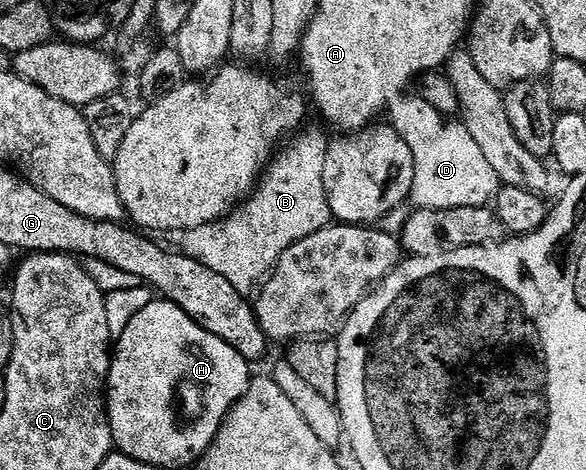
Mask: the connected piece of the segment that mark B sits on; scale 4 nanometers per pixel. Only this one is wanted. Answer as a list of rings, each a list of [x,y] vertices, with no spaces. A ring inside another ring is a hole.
[[[282,149],[280,151],[284,157],[278,152],[273,156],[247,200],[237,205],[227,217],[211,221],[202,227],[183,230],[182,233],[182,238],[184,237],[182,253],[210,267],[228,279],[235,288],[237,285],[248,285],[248,281],[256,277],[256,249],[248,249],[248,245],[276,245],[276,249],[283,249],[286,252],[284,245],[291,247],[295,241],[306,239],[306,235],[314,235],[314,231],[324,228],[330,221],[328,200],[324,190],[326,153],[320,153],[320,157],[288,157],[288,153]],[[272,225],[288,225],[288,229],[272,229]]]

